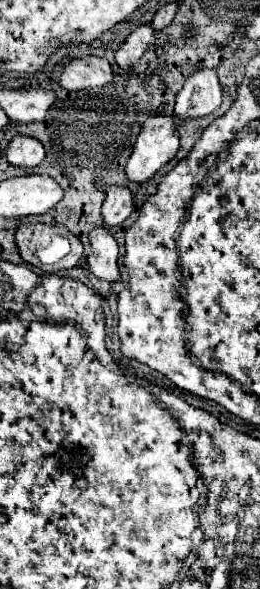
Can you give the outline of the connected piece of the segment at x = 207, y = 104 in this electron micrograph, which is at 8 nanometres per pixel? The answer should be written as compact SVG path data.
M202 68L190 74L176 96L174 114L180 118L200 118L212 114L222 102L222 86L214 68Z

